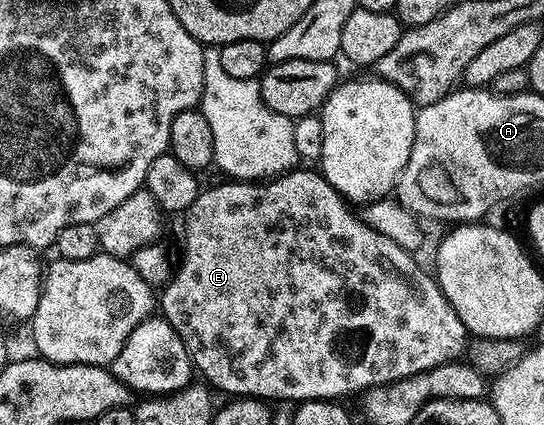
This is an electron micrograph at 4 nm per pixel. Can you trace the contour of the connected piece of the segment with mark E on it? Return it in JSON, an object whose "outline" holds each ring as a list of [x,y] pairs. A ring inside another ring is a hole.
{"outline":[[[301,167],[305,169],[294,168],[292,171],[286,171],[272,179],[266,180],[264,183],[254,183],[252,181],[243,181],[240,179],[226,180],[226,185],[213,185],[210,189],[202,188],[198,192],[195,203],[191,203],[191,207],[185,210],[183,220],[185,220],[185,250],[181,253],[181,266],[176,266],[175,272],[170,276],[168,285],[164,286],[162,295],[159,297],[159,309],[163,314],[169,326],[181,336],[181,342],[187,347],[189,359],[193,362],[196,372],[202,373],[204,380],[208,382],[214,390],[222,389],[223,392],[229,393],[225,395],[236,395],[237,397],[260,397],[262,399],[274,399],[278,397],[281,401],[293,401],[292,403],[300,403],[302,401],[319,401],[322,399],[345,399],[341,397],[349,397],[352,393],[364,394],[366,391],[376,388],[377,385],[392,384],[393,381],[401,381],[404,377],[411,377],[416,373],[427,373],[430,369],[439,367],[448,361],[456,361],[466,352],[467,349],[467,330],[465,324],[459,319],[459,315],[451,307],[451,303],[443,295],[443,291],[437,285],[437,278],[432,272],[429,273],[425,269],[421,269],[421,265],[416,261],[414,254],[408,249],[399,247],[399,243],[395,243],[387,235],[379,235],[379,231],[375,231],[367,223],[361,221],[360,216],[351,208],[350,202],[346,201],[341,194],[335,191],[335,187],[331,187],[331,183],[327,178],[322,177],[320,172],[311,170],[309,167]]]}

